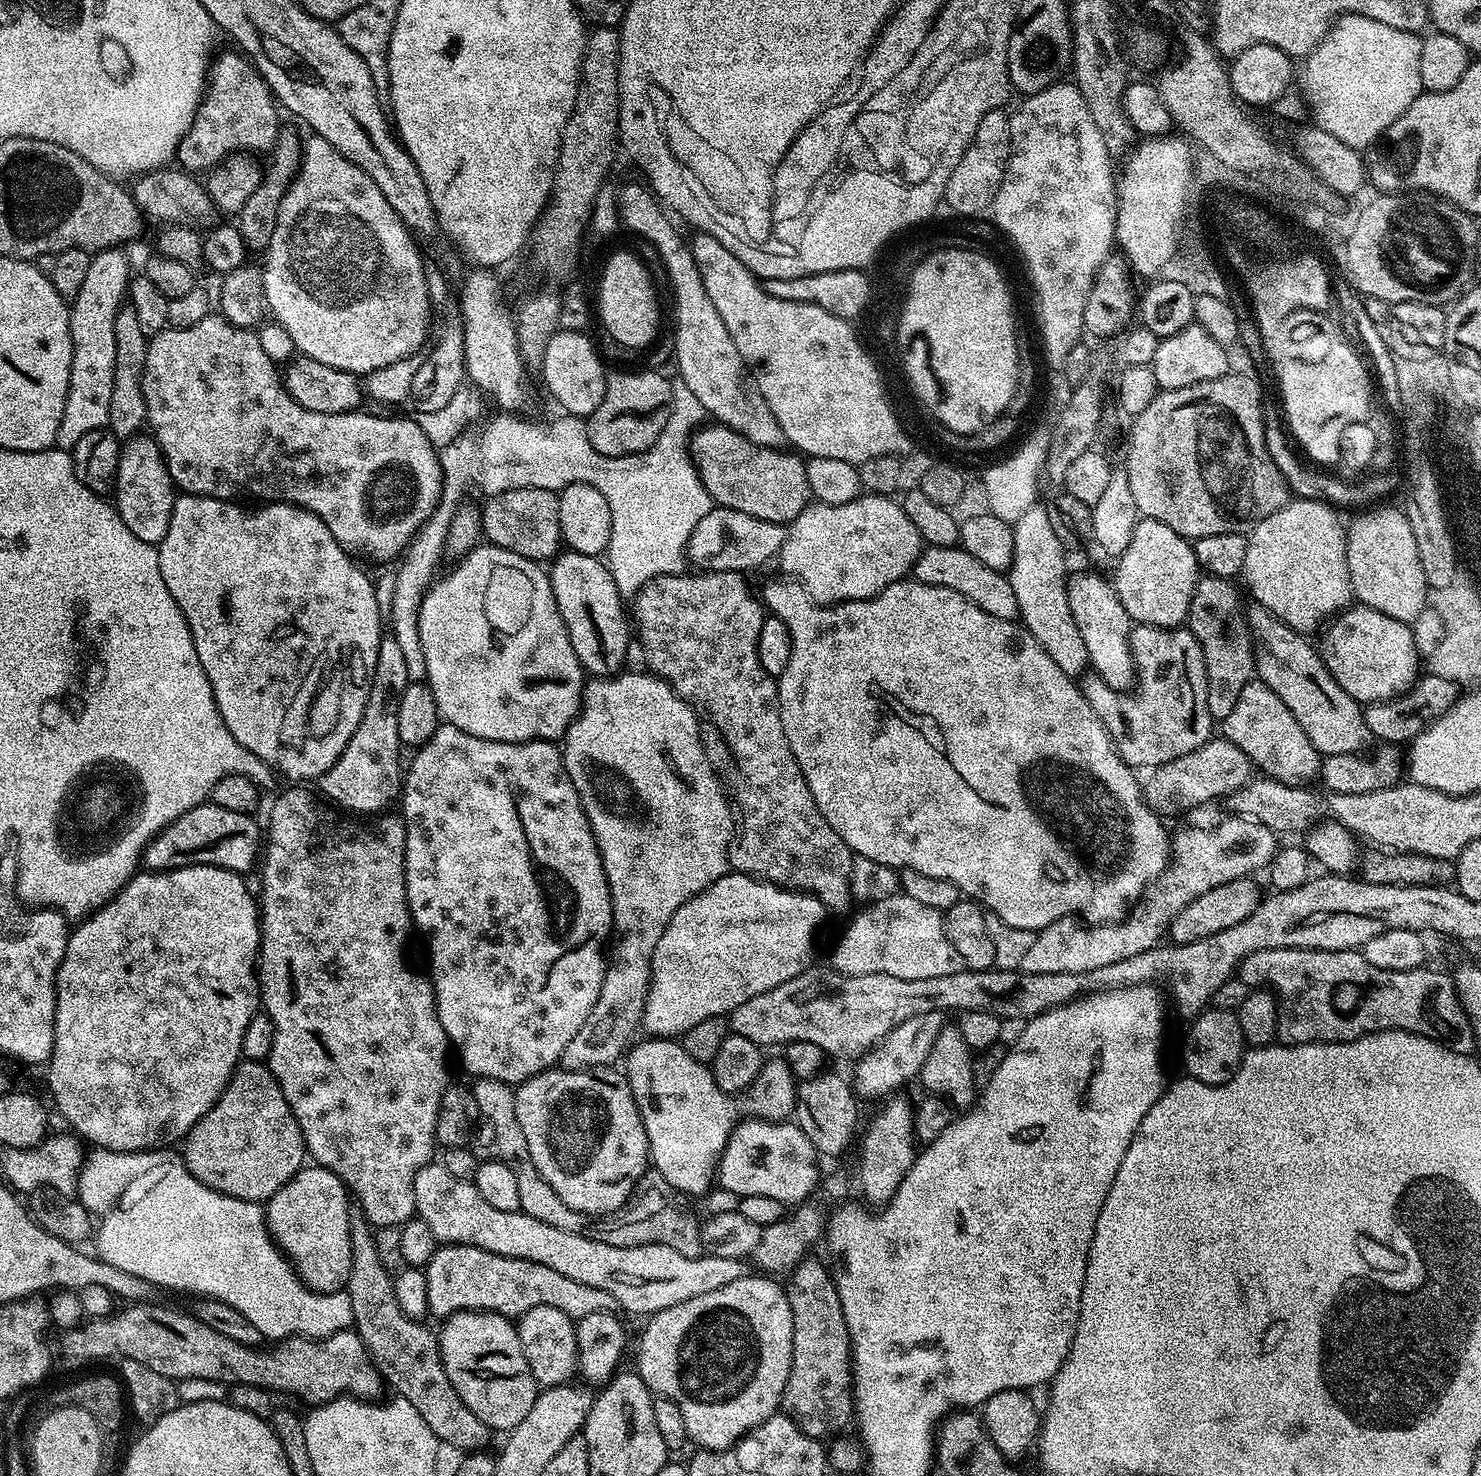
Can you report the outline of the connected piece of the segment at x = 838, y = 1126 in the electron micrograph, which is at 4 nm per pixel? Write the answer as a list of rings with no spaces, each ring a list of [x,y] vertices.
[[[825,1070],[819,1076],[803,1081],[798,1088],[798,1103],[794,1109],[794,1122],[806,1134],[806,1138],[821,1157],[840,1156],[852,1144],[856,1132],[858,1097],[853,1085],[848,1084],[836,1072]]]

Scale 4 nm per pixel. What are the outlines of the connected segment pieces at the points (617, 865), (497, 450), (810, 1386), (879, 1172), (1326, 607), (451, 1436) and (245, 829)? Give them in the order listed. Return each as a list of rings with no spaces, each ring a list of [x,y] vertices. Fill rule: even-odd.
[[[621,670],[615,676],[592,678],[585,683],[584,694],[580,706],[580,714],[572,721],[572,725],[564,731],[562,737],[562,755],[566,774],[570,782],[574,782],[574,790],[578,790],[578,798],[582,802],[582,810],[586,810],[586,818],[590,822],[590,830],[594,834],[594,842],[600,851],[602,866],[606,870],[606,882],[610,886],[612,899],[612,935],[610,937],[610,955],[606,960],[602,990],[598,994],[598,1002],[594,1002],[594,1010],[590,1010],[590,1018],[582,1022],[582,1030],[570,1038],[570,1046],[560,1055],[560,1064],[567,1071],[580,1072],[583,1068],[602,1068],[615,1065],[616,1059],[625,1055],[626,1049],[633,1043],[636,1028],[641,1027],[644,1018],[644,1007],[648,997],[648,987],[652,981],[652,959],[658,946],[658,938],[662,938],[662,930],[674,918],[678,906],[682,906],[702,890],[706,890],[718,878],[728,875],[728,847],[734,843],[734,808],[730,797],[716,769],[708,760],[708,751],[704,749],[704,741],[700,738],[700,717],[696,709],[688,705],[665,680],[653,676],[647,670],[628,672]]]
[[[679,378],[672,380],[670,418],[666,418],[662,434],[658,434],[654,446],[638,454],[598,454],[598,450],[590,446],[588,425],[579,416],[560,414],[557,420],[549,422],[548,428],[544,424],[530,424],[520,419],[524,418],[517,418],[512,414],[496,414],[493,420],[488,420],[481,426],[480,432],[469,431],[450,442],[450,446],[439,449],[440,469],[444,471],[444,489],[440,491],[440,502],[428,521],[416,531],[416,536],[404,549],[404,555],[399,557],[400,569],[397,570],[396,581],[392,584],[390,635],[396,639],[402,650],[409,681],[420,682],[425,679],[426,654],[422,654],[422,638],[418,638],[418,614],[422,598],[437,579],[436,567],[440,564],[440,554],[442,556],[445,551],[444,542],[450,522],[457,507],[465,503],[464,495],[471,490],[472,484],[478,491],[484,492],[485,497],[519,488],[541,488],[560,494],[564,488],[574,483],[586,483],[598,490],[602,497],[606,498],[610,508],[611,530],[604,556],[620,595],[625,598],[635,597],[640,588],[646,586],[655,576],[674,576],[685,571],[690,534],[694,526],[698,526],[698,522],[702,522],[702,518],[706,518],[706,514],[710,514],[714,506],[706,486],[702,486],[700,475],[692,464],[692,455],[688,453],[688,441],[691,440],[692,433],[705,423],[706,413],[702,402],[694,398],[690,386],[686,386]]]
[[[805,1258],[792,1269],[790,1279],[792,1281],[786,1284],[786,1291],[788,1294],[788,1301],[790,1302],[790,1310],[794,1318],[794,1350],[792,1351],[792,1365],[790,1366],[790,1378],[786,1382],[786,1390],[784,1391],[784,1398],[782,1401],[782,1412],[792,1419],[798,1426],[798,1430],[802,1430],[808,1436],[817,1438],[835,1437],[837,1434],[843,1433],[844,1427],[851,1425],[854,1420],[854,1401],[852,1399],[852,1339],[848,1333],[846,1326],[846,1314],[842,1314],[842,1302],[838,1298],[838,1290],[836,1289],[836,1281],[833,1273],[820,1260],[812,1260],[813,1258]]]
[[[900,1098],[889,1099],[885,1103],[889,1104],[873,1118],[860,1146],[860,1192],[864,1195],[863,1203],[868,1206],[883,1206],[891,1202],[918,1155],[914,1104],[896,1099]]]
[[[1290,500],[1284,508],[1256,524],[1248,536],[1242,580],[1245,580],[1252,594],[1251,599],[1270,610],[1296,632],[1312,634],[1322,623],[1349,607],[1353,599],[1346,558],[1347,531],[1332,506],[1321,500]]]
[[[349,1203],[348,1221],[352,1261],[346,1293],[353,1308],[352,1323],[368,1349],[372,1363],[380,1371],[383,1383],[387,1387],[389,1384],[395,1395],[406,1398],[406,1402],[422,1414],[423,1421],[430,1426],[441,1445],[461,1448],[464,1454],[487,1449],[490,1430],[468,1409],[466,1402],[462,1402],[458,1390],[454,1390],[450,1378],[446,1378],[437,1333],[433,1329],[431,1332],[427,1323],[402,1314],[402,1306],[398,1306],[398,1298],[394,1298],[393,1277],[382,1262],[375,1231],[359,1204]]]
[[[211,802],[194,806],[194,810],[186,810],[186,814],[166,825],[145,846],[143,867],[149,872],[169,872],[171,868],[205,864],[248,874],[255,864],[257,867],[262,852],[262,828],[256,825],[256,818],[255,815],[238,810],[222,810],[222,806]]]

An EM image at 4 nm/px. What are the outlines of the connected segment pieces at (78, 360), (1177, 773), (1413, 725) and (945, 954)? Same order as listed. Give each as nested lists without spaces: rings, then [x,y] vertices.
[[[119,247],[103,249],[92,257],[82,290],[70,302],[68,321],[72,339],[72,365],[66,394],[66,410],[58,422],[55,447],[71,450],[90,430],[105,427],[110,414],[110,394],[114,392],[114,318],[128,295],[128,260]]]
[[[1223,738],[1207,740],[1198,750],[1182,754],[1170,762],[1151,769],[1152,776],[1142,784],[1145,804],[1149,804],[1161,817],[1176,816],[1187,808],[1196,808],[1199,804],[1208,804],[1211,800],[1226,798],[1229,793],[1241,788],[1254,776],[1254,765],[1234,742]]]
[[[1424,674],[1417,679],[1409,692],[1404,692],[1392,700],[1379,700],[1377,704],[1367,705],[1364,708],[1364,721],[1373,741],[1404,746],[1428,725],[1433,724],[1439,716],[1449,712],[1461,695],[1462,688],[1459,683],[1448,678]]]
[[[898,892],[884,900],[867,903],[849,924],[833,954],[831,967],[843,976],[862,977],[866,974],[888,974],[903,980],[945,977],[963,969],[958,950],[951,946],[943,929],[942,913]]]

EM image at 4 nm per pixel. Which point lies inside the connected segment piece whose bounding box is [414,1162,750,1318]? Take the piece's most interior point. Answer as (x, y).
(643, 1277)

